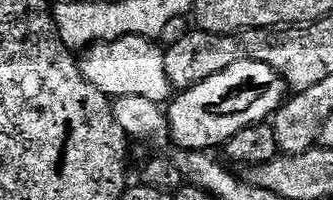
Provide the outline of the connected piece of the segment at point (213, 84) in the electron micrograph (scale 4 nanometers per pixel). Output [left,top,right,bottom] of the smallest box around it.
[167,62,288,152]

